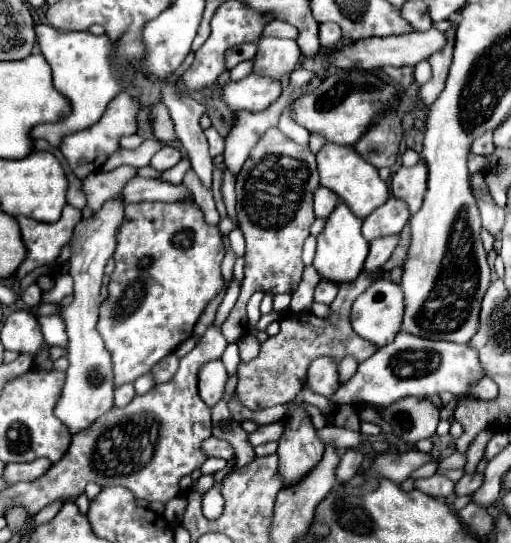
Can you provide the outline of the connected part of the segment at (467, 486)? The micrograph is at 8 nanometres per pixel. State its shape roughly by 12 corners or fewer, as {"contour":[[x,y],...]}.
{"contour":[[464,474],[456,496],[474,494],[484,484],[484,474]]}

